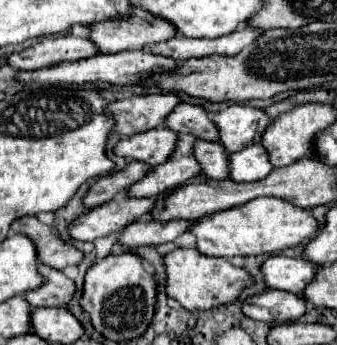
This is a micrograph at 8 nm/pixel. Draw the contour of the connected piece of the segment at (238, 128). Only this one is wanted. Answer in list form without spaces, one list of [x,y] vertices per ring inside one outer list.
[[[230,104],[228,108],[220,110],[212,122],[218,128],[220,144],[226,148],[226,152],[238,152],[238,148],[246,148],[246,144],[260,142],[260,136],[268,128],[270,118],[262,110]]]

